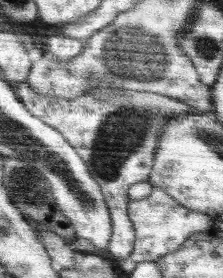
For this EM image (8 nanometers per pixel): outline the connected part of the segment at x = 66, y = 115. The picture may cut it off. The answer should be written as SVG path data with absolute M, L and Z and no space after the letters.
M26 81L19 83L16 93L32 114L48 125L54 126L81 154L90 172L102 187L111 213L113 235L108 241L107 251L113 260L126 260L135 248L135 228L132 225L127 207L130 186L146 182L154 167L155 149L159 145L159 133L165 123L174 116L202 114L195 107L183 101L148 91L118 88L121 99L103 99L94 89L72 99L55 95L40 95Z

